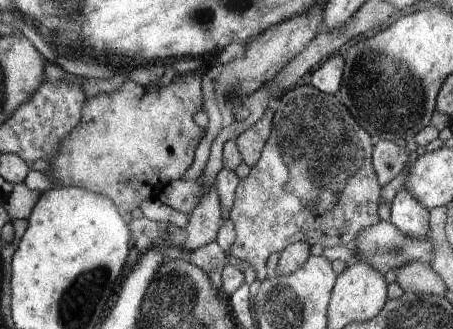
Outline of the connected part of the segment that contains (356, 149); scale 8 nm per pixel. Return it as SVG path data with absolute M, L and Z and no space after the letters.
M295 86L282 94L278 97L279 107L273 114L270 137L251 173L241 179L229 213L235 229L230 257L251 265L259 280L273 277L273 271L267 267L267 259L272 253L281 252L296 242L321 245L324 249L348 246L363 233L363 229L381 221L378 205L382 186L372 165L372 136L333 95L307 86Z

